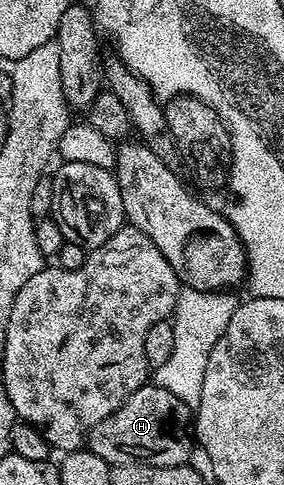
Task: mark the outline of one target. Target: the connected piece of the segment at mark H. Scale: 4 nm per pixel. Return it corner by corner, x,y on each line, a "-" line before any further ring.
144,385
135,390
116,411
109,413
105,421
93,425
93,429
87,435
85,447
112,465
140,463
150,467
176,467
190,460
191,443
193,447
192,408
187,407
185,401
181,401
179,397
173,397
169,389

